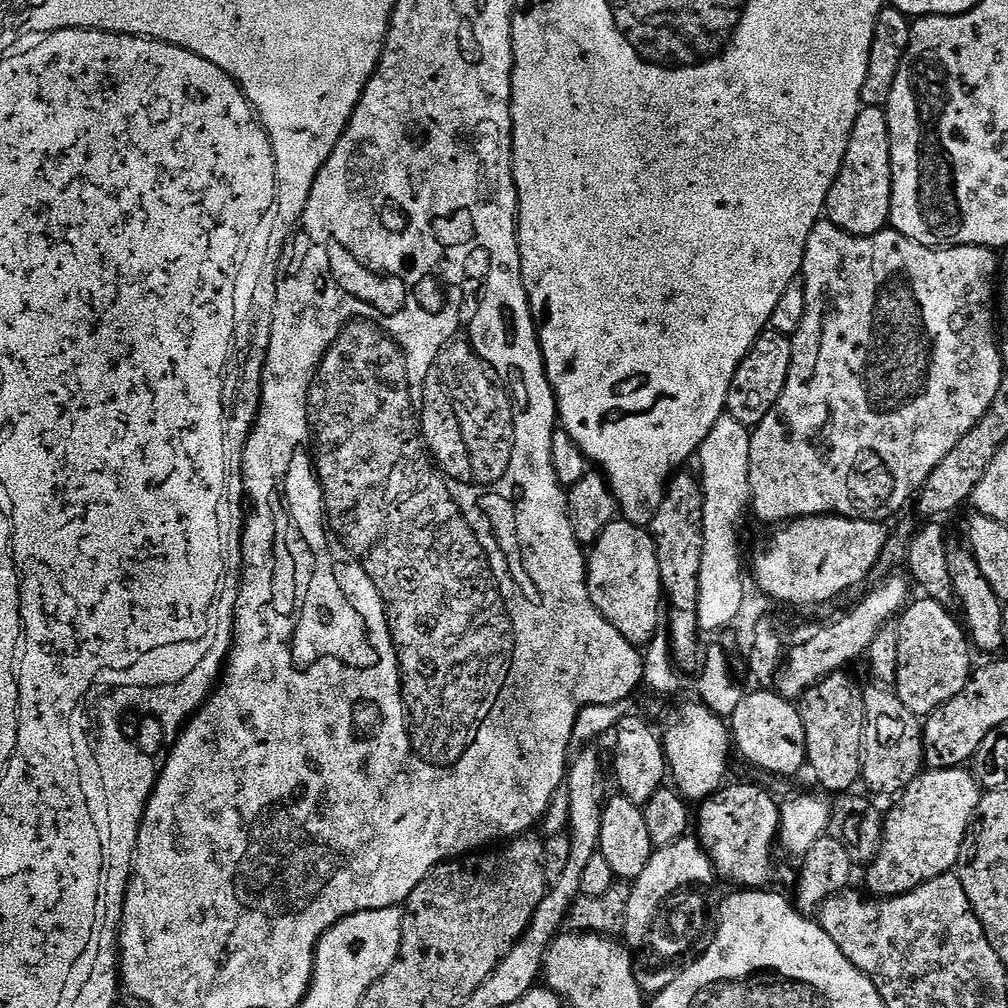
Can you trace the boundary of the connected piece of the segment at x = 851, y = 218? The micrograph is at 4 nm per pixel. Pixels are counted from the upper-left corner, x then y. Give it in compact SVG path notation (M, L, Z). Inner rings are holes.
M861 107L846 146L842 166L824 203L826 219L851 236L872 236L889 227L892 201L892 163L888 114L883 107Z

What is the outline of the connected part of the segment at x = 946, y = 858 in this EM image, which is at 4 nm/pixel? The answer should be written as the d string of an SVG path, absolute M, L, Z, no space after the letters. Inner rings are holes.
M967 767L959 768L934 768L931 770L921 771L920 775L914 778L914 782L910 782L910 786L904 789L899 797L900 804L896 804L892 809L887 809L886 819L884 821L884 841L878 850L878 854L874 857L871 864L867 865L868 872L868 888L867 891L876 898L887 898L890 896L901 896L907 892L912 892L918 886L922 886L928 880L933 880L939 876L949 875L959 865L964 851L964 837L968 835L968 829L972 827L972 822L976 814L976 807L980 801L982 789L976 783L976 777Z

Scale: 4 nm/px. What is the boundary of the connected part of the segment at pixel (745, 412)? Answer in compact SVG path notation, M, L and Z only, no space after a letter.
M771 330L764 331L754 342L754 346L742 358L728 391L727 415L742 422L748 429L753 429L770 414L770 410L778 402L782 390L786 386L786 378L790 374L790 358L792 357L791 339Z

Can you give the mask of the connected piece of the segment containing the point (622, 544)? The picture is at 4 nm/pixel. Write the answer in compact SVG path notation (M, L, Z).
M617 518L602 530L586 556L588 593L594 606L631 644L644 646L662 624L662 589L658 554L647 527Z

